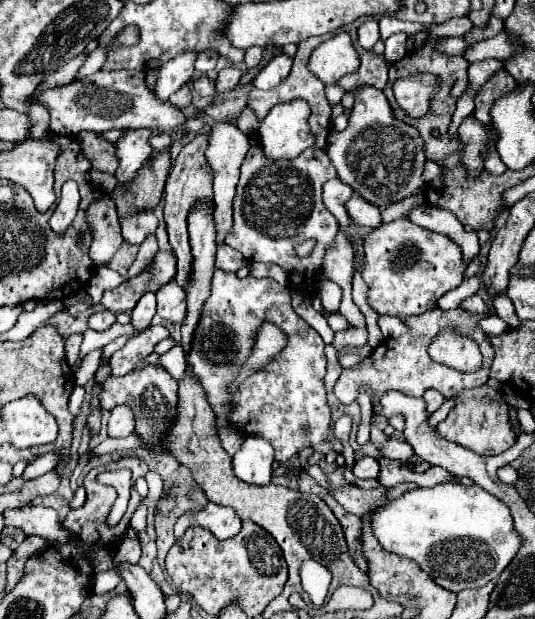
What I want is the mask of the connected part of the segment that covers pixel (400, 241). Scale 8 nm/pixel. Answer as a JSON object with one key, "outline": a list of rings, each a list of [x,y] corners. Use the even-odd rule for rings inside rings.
{"outline":[[[396,219],[392,223],[384,223],[380,229],[372,231],[370,235],[364,237],[364,269],[362,269],[362,279],[368,285],[366,299],[370,307],[378,315],[392,315],[392,317],[412,317],[420,315],[428,309],[436,307],[436,301],[456,289],[464,281],[466,273],[466,261],[462,259],[462,249],[446,235],[424,229],[410,219]]]}

